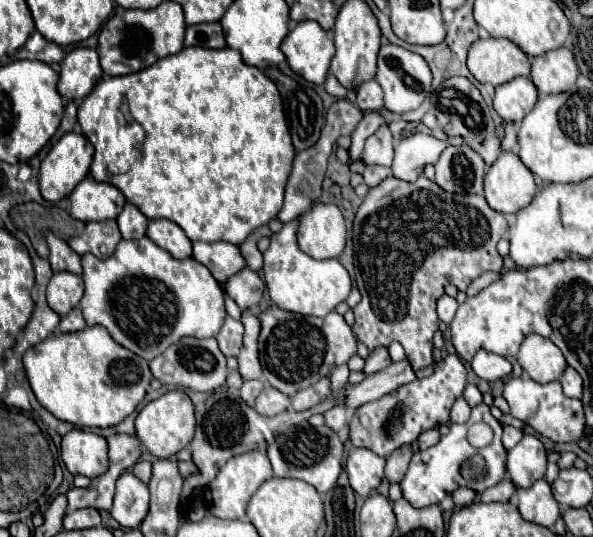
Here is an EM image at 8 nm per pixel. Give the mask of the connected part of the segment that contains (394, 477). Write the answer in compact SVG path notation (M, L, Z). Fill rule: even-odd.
M400 446L386 458L386 478L388 482L400 482L408 470L408 462L412 456L412 446Z

